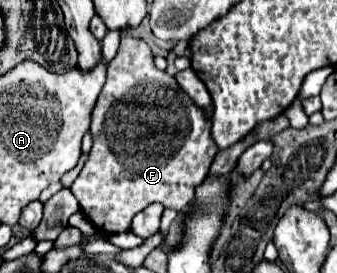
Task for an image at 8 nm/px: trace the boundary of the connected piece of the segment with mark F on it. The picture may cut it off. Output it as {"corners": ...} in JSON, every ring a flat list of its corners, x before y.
{"corners":[[124,36,118,54,108,66,106,84,92,112,90,130,94,136,94,146,90,150,86,166,82,168,70,190,90,222,94,222,94,226,106,234,128,232,134,214,154,202,182,210,194,198,194,190,204,182,210,164,218,152,218,146,210,136,210,128,210,118,200,106,190,100,176,78,154,66,150,46,140,38]]}

